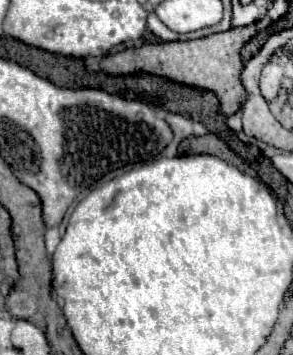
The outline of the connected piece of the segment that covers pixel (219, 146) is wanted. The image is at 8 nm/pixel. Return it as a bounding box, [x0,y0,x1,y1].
[189,135,257,177]

